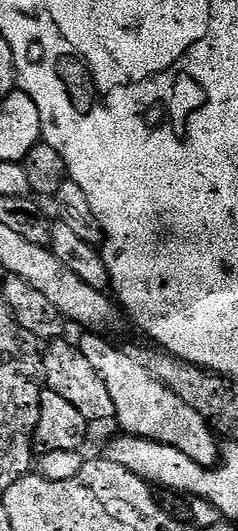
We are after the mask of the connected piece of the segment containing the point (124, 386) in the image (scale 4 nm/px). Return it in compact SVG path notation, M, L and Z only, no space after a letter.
M96 331L85 332L83 336L78 341L78 348L106 383L106 391L110 391L110 399L114 399L115 420L120 421L125 434L174 447L182 451L182 455L190 455L194 463L205 467L217 464L222 453L218 438L194 407L186 407L186 403L182 403L174 391L158 383L158 379L154 379L135 356L127 357L122 350L115 349L104 338L107 336Z

